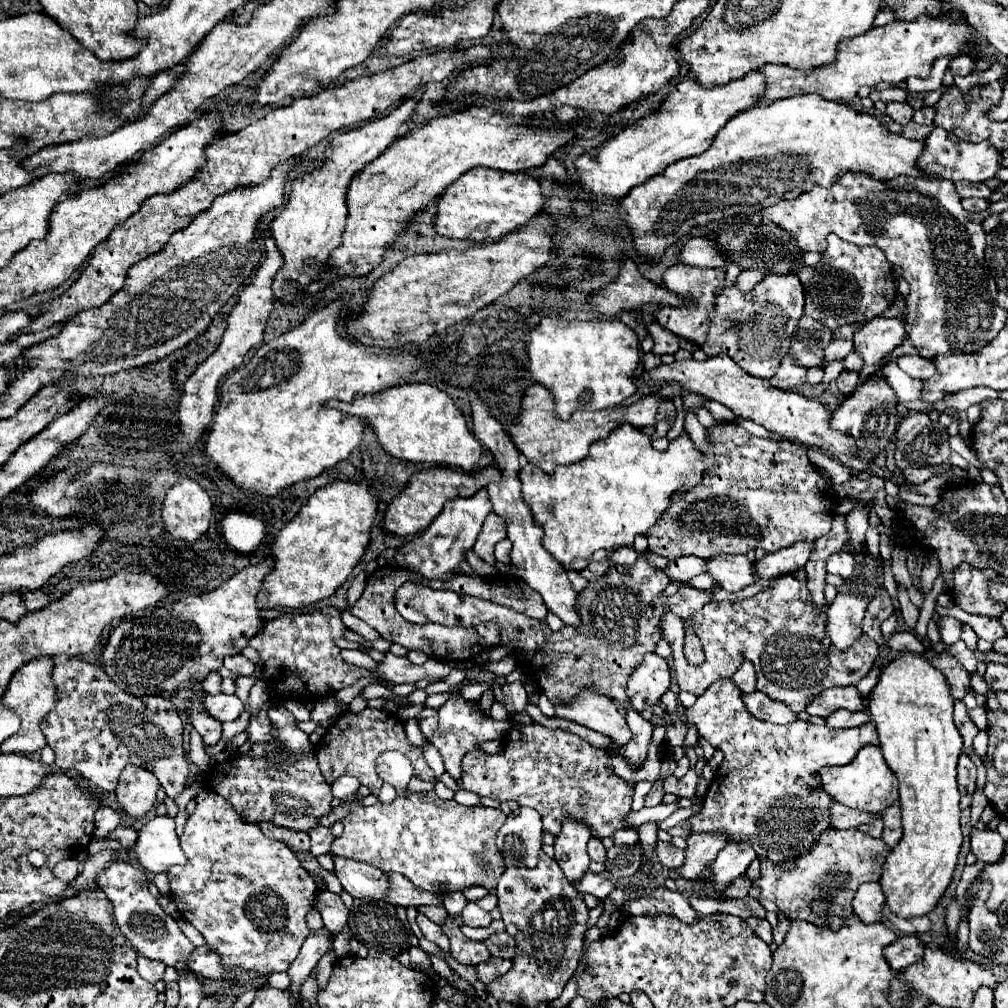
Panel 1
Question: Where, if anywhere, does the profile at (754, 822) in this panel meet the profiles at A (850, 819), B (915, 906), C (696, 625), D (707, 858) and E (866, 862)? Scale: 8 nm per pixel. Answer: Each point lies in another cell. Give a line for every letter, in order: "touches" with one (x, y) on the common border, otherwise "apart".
A: touches (830, 815)
B: touches (876, 731)
C: touches (713, 682)
D: touches (712, 833)
E: touches (799, 855)

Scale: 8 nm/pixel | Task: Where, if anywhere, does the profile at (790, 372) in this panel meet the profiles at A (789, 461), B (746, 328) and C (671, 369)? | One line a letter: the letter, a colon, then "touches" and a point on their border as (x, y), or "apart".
A: apart
B: touches (778, 366)
C: touches (778, 387)

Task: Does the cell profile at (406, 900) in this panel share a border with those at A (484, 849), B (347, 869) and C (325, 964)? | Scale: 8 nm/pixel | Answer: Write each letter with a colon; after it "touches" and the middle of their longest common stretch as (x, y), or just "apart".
A: touches (414, 883)
B: touches (389, 884)
C: apart

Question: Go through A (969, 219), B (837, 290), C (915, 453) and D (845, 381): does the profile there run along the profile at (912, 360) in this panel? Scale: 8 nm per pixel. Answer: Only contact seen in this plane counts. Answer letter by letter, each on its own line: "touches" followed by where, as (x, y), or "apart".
A: touches (924, 357)
B: apart
C: apart
D: apart

